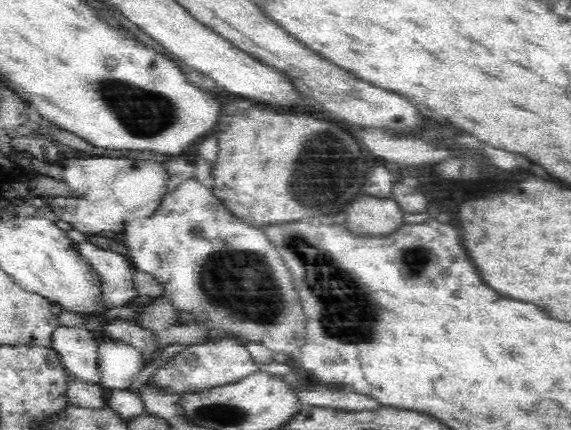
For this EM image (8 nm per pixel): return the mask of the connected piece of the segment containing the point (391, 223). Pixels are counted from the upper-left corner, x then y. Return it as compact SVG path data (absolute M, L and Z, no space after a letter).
M367 196L355 200L347 208L347 220L343 227L349 235L355 237L381 238L401 226L404 223L403 216L393 199L383 200Z

